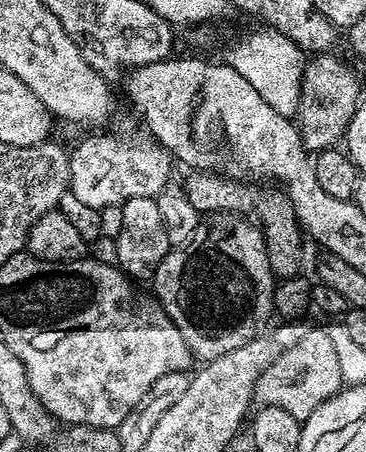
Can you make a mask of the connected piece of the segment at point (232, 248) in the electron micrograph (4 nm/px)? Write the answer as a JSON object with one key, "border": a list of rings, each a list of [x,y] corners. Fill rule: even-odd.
{"border":[[[230,211],[211,212],[205,219],[199,220],[196,227],[196,235],[192,235],[192,239],[186,245],[179,245],[171,248],[170,254],[160,263],[160,267],[152,278],[152,284],[154,284],[154,290],[152,290],[153,296],[162,304],[162,309],[172,319],[172,323],[176,323],[176,327],[180,331],[180,335],[184,335],[184,341],[188,343],[191,353],[199,362],[205,363],[216,359],[220,355],[224,355],[228,351],[236,351],[236,347],[244,347],[244,343],[248,343],[252,338],[258,336],[267,328],[270,313],[275,312],[274,308],[274,286],[276,284],[276,278],[269,269],[269,261],[266,258],[266,247],[263,244],[263,230],[256,224],[249,225],[242,217],[236,216]]]}

